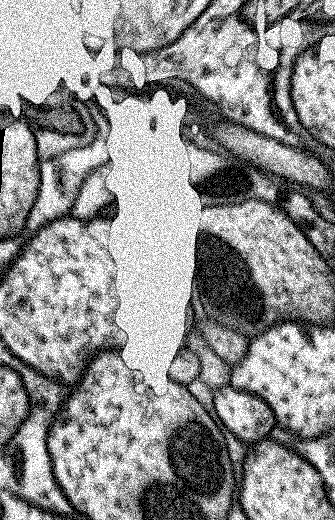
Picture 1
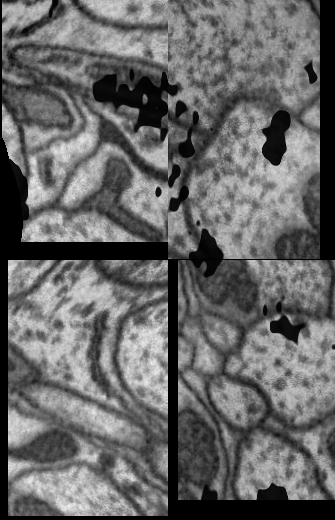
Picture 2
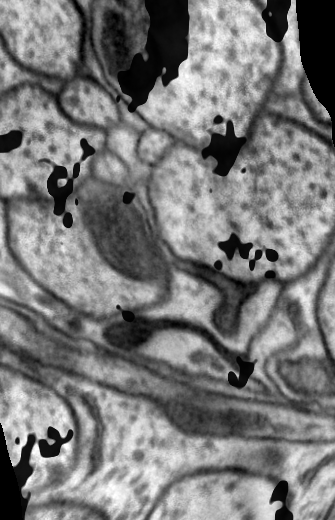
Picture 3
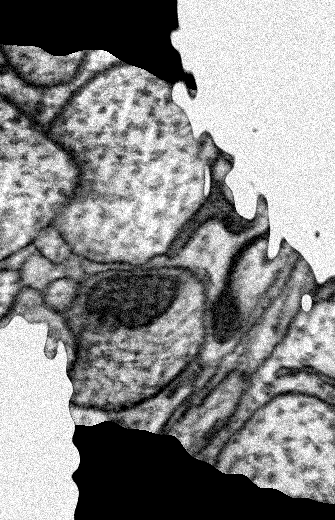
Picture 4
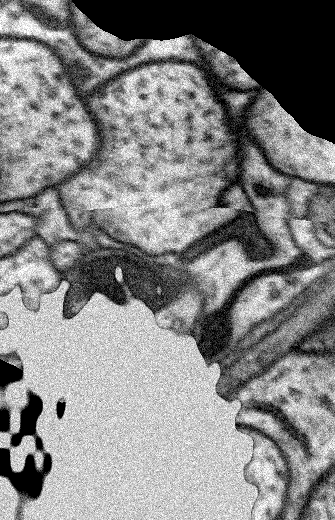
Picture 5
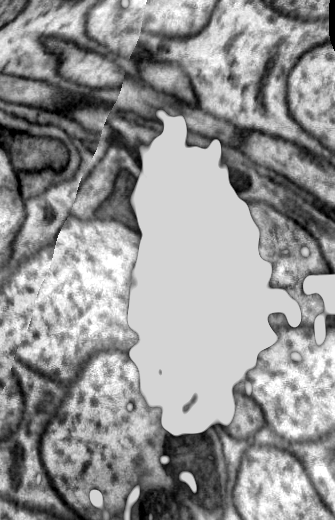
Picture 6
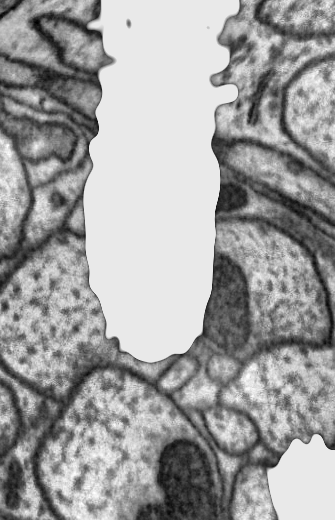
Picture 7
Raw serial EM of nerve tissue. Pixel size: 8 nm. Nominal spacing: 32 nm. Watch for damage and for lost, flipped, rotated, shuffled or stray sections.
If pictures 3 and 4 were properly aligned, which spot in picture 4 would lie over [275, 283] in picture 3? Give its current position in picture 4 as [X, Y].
[219, 162]

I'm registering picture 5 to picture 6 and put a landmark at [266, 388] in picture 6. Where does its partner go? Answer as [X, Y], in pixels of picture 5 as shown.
[11, 271]

